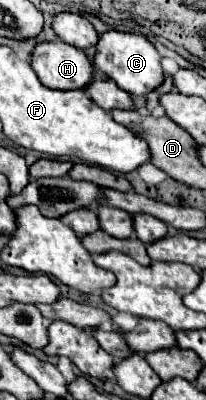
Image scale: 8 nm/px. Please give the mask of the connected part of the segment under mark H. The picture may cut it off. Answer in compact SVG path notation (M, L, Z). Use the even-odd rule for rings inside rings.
M62 40L38 44L32 54L32 68L40 82L54 90L82 90L94 80L94 66L84 50Z

